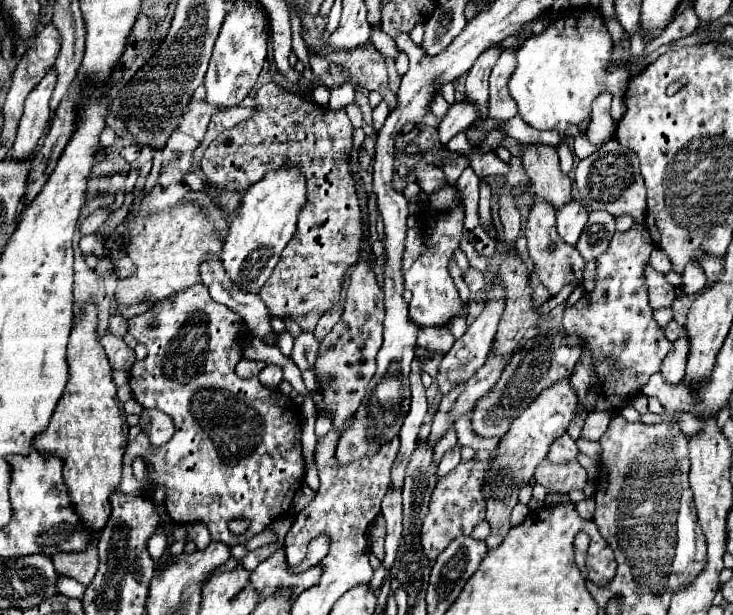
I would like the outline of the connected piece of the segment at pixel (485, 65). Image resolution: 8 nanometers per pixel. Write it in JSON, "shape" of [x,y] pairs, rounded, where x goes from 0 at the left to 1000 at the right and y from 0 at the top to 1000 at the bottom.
{"shape":[[[678,73],[673,80],[664,80],[648,99],[648,106],[640,112],[637,128],[634,128],[634,158],[637,158],[637,164],[643,164],[651,174],[651,180],[653,180],[651,193],[653,197],[664,193],[664,180],[667,180],[664,128],[667,128],[667,119],[670,119],[675,99],[681,96],[681,89],[683,89],[683,80]]]}

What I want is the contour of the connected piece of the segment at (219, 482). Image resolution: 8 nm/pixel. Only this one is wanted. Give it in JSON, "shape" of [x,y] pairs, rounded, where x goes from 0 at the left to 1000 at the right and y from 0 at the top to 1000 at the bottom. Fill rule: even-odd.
{"shape":[[[271,460],[255,473],[211,493],[211,499],[195,512],[179,515],[176,541],[203,571],[201,580],[195,587],[184,587],[179,600],[176,623],[181,642],[195,662],[209,662],[233,675],[239,685],[239,707],[231,720],[211,727],[203,720],[198,704],[190,704],[187,714],[173,724],[162,798],[171,805],[195,805],[198,789],[201,798],[222,792],[225,828],[241,854],[255,854],[274,844],[285,857],[288,876],[307,886],[334,883],[345,870],[359,867],[370,847],[392,837],[402,798],[411,792],[416,772],[416,746],[411,730],[411,668],[408,659],[394,649],[394,642],[356,626],[353,613],[329,616],[321,607],[321,593],[332,577],[334,548],[340,548],[332,515],[323,506],[293,493],[285,483],[280,463]],[[187,743],[201,753],[201,772],[195,782],[181,776],[179,753]],[[321,841],[334,841],[342,847],[337,867],[312,867],[310,850]]]}

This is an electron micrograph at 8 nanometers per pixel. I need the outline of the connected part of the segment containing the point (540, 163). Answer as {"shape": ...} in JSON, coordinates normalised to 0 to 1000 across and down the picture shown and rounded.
{"shape":[[[724,233],[711,239],[714,275],[724,291],[724,311],[749,327],[754,337],[771,333],[779,324],[779,291],[763,272],[760,239]]]}

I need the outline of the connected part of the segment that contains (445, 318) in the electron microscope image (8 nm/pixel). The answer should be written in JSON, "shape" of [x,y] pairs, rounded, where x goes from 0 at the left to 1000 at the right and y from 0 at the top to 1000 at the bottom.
{"shape":[[[577,337],[580,346],[580,385],[583,402],[577,405],[577,415],[561,431],[558,441],[553,441],[553,470],[563,476],[558,489],[558,519],[572,532],[604,532],[613,528],[618,515],[629,512],[634,506],[634,493],[623,476],[623,467],[613,447],[613,424],[618,421],[621,405],[626,402],[626,389],[632,382],[632,337],[623,337],[618,343],[602,346],[596,353],[588,353],[583,346],[585,337]]]}

